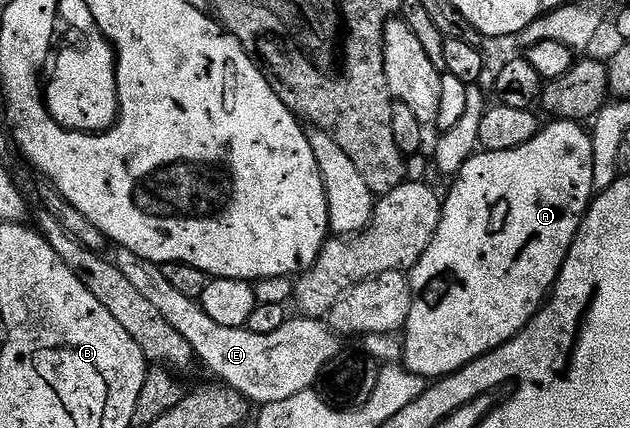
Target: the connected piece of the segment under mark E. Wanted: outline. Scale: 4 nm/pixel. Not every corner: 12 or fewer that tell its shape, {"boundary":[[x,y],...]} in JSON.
{"boundary":[[112,262],[225,386],[263,407],[339,358],[322,319],[220,325],[159,264]]}

